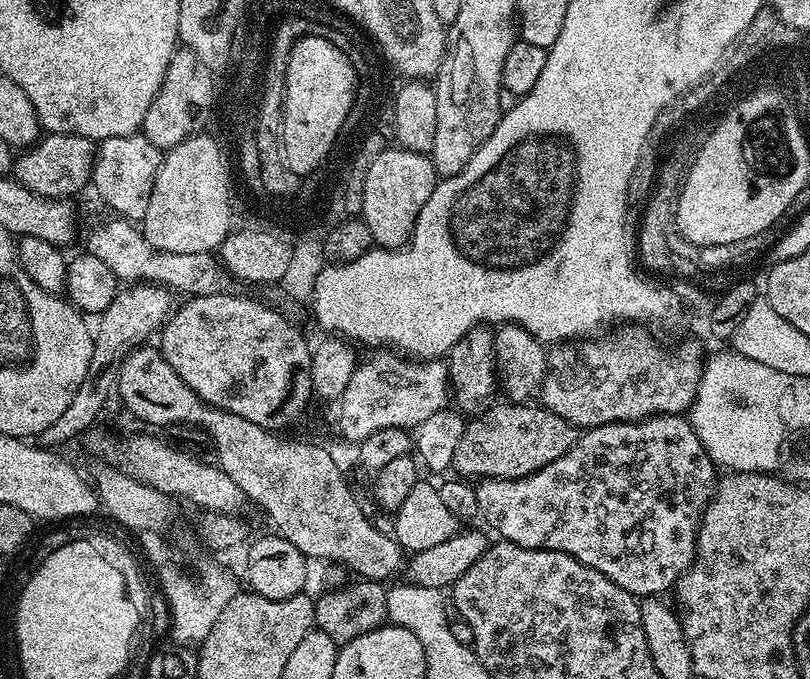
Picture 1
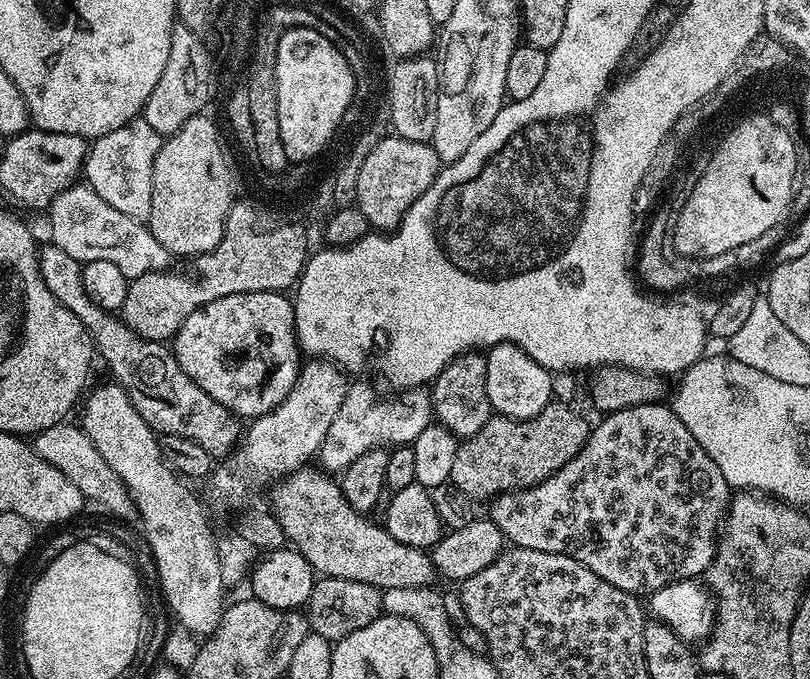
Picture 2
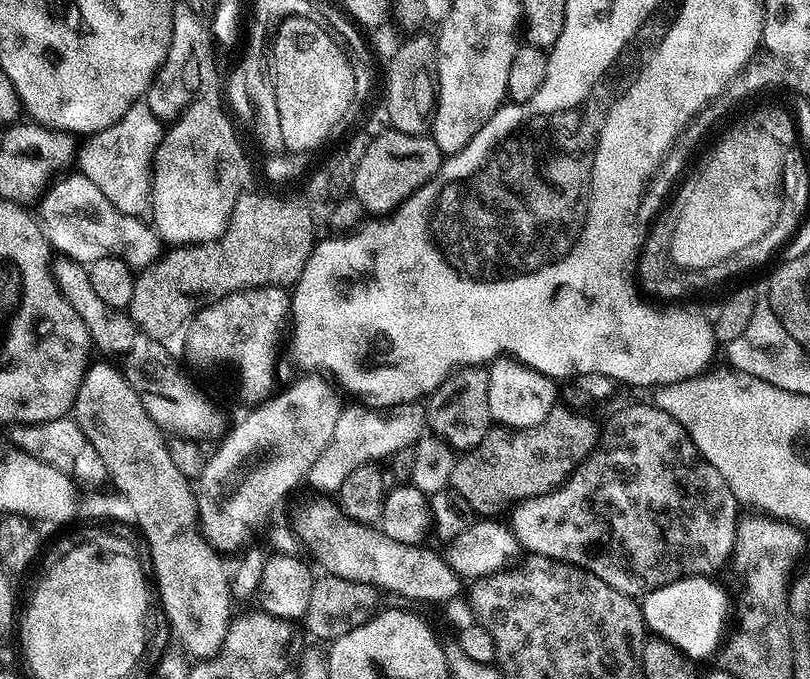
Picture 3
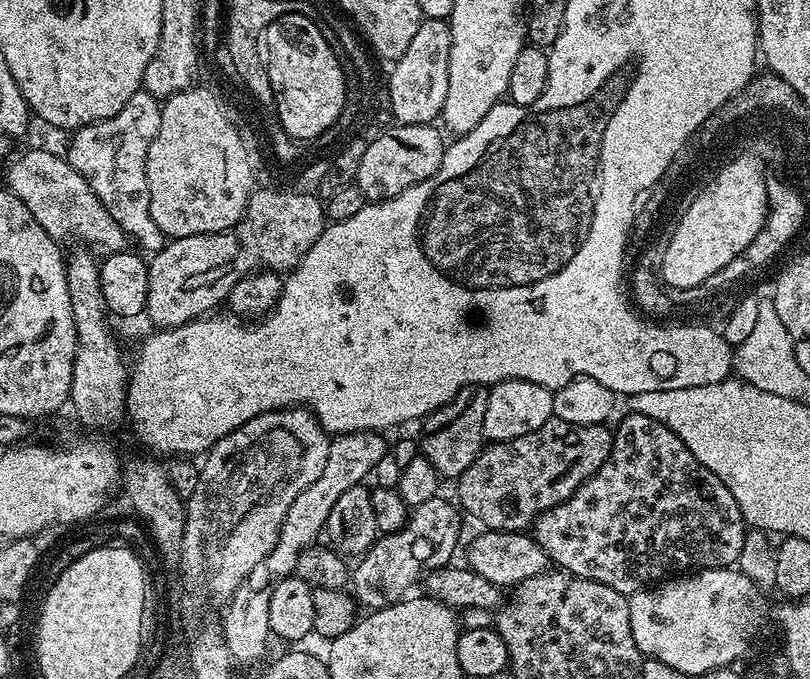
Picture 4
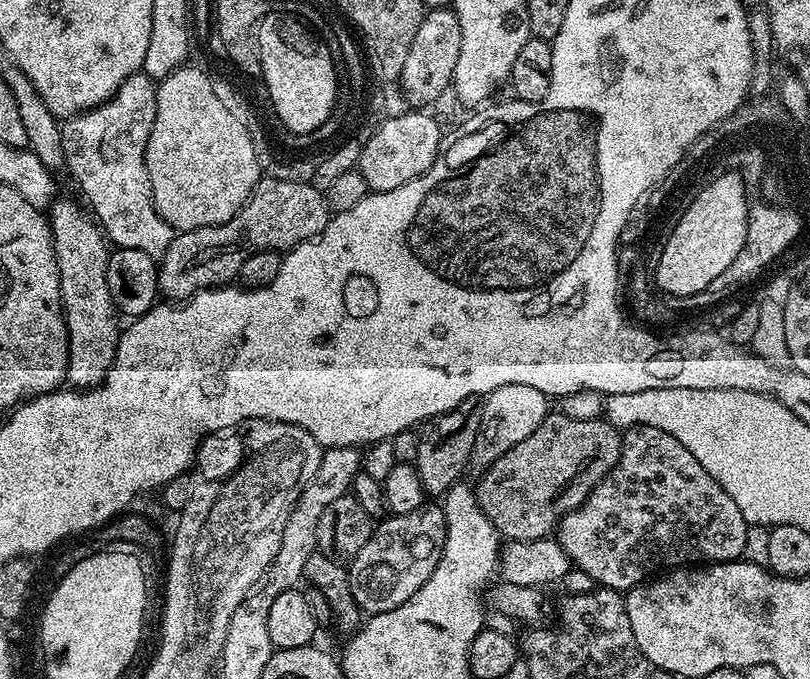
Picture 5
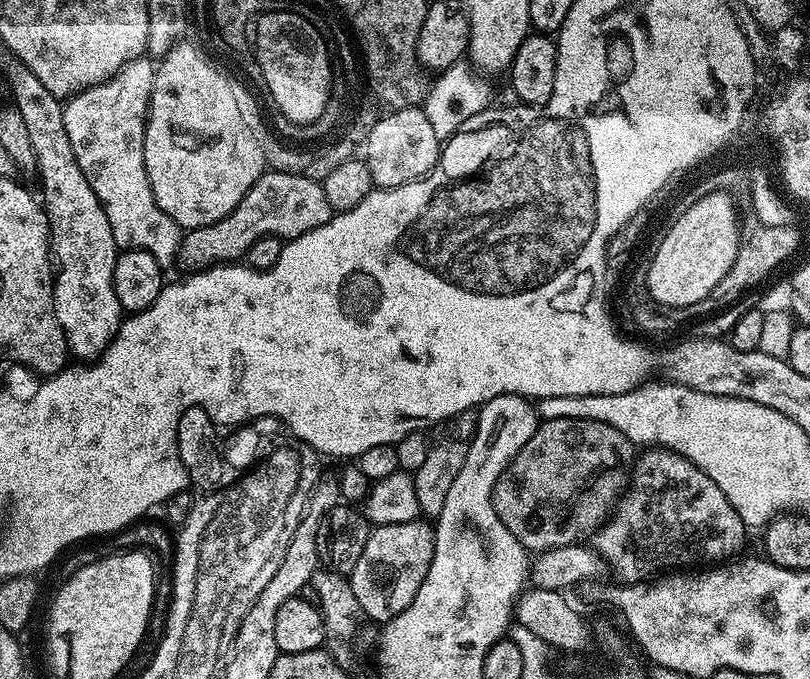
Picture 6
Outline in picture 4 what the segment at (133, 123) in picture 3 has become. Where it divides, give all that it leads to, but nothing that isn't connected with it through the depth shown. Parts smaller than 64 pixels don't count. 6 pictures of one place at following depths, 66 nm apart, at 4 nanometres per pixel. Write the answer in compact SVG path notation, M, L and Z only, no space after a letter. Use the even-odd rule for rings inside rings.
M135 92L118 114L75 129L66 151L68 164L86 178L90 190L94 190L98 202L110 210L110 218L118 222L125 237L132 239L133 236L148 254L166 243L164 233L158 230L154 218L150 218L150 190L146 182L146 154L158 134L158 126L162 126L161 107L161 101L150 93Z

